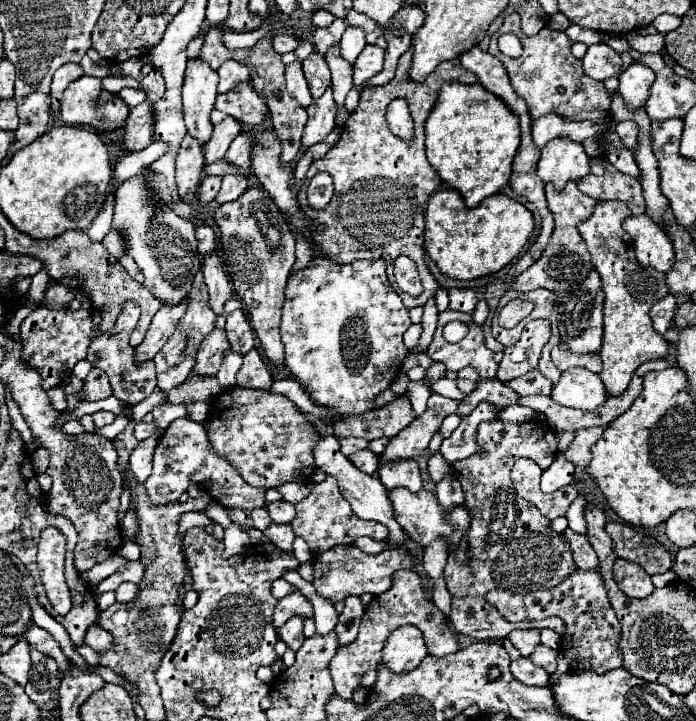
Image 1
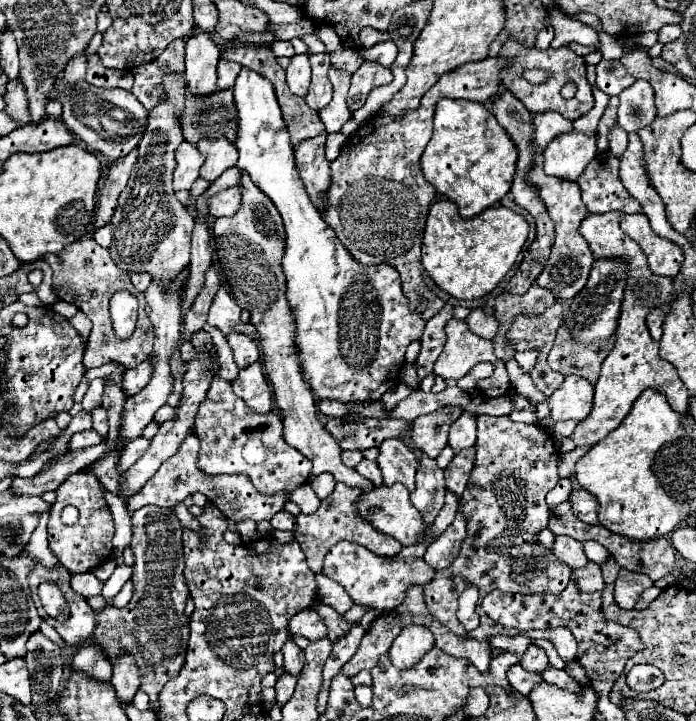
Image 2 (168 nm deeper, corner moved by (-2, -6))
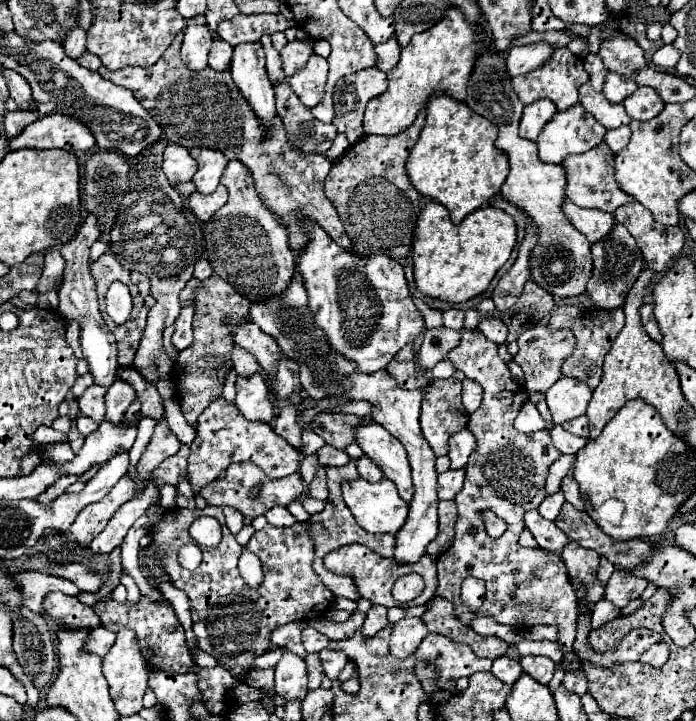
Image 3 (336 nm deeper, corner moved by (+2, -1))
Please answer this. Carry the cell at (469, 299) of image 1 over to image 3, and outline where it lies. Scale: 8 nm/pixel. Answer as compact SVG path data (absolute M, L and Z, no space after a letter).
M482 319L480 323L480 331L494 343L504 345L506 343L506 325L500 319Z

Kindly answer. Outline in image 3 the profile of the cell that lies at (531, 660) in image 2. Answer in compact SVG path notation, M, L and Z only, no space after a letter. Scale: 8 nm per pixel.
M528 655L528 657L522 657L522 669L524 673L528 673L530 677L534 677L538 683L542 685L548 685L552 675L554 675L554 661L548 659L548 657L534 657L534 655Z

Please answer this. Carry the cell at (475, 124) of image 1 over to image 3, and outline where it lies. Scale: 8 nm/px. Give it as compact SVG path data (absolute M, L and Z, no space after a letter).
M448 95L432 97L426 107L426 125L406 161L412 185L418 193L442 203L450 211L450 219L460 223L500 193L508 177L508 159L494 147L496 137L496 125L472 113L466 103L454 101Z

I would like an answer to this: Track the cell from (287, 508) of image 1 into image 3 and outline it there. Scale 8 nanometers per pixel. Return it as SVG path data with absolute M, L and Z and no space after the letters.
M282 505L272 507L264 517L266 517L268 523L274 525L274 527L290 527L290 525L296 523L296 519L292 517L292 513L290 513L286 507L282 507Z

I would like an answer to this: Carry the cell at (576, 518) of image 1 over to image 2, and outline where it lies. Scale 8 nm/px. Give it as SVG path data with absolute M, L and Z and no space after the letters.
M586 540L586 542L582 542L582 546L584 546L588 560L592 560L592 562L602 564L608 558L608 550L604 546L600 546L596 540Z

